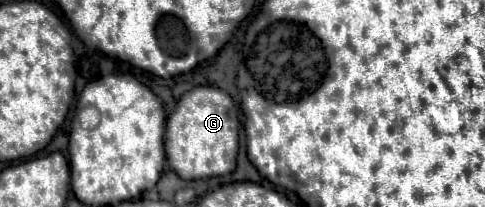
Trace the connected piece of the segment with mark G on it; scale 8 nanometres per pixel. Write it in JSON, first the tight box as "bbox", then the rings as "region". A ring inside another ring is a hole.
{"bbox":[165,86,239,180],"region":[[[195,86],[179,98],[175,112],[167,118],[165,152],[169,166],[183,180],[223,176],[233,172],[239,150],[237,130],[239,120],[231,96],[217,86]]]}

